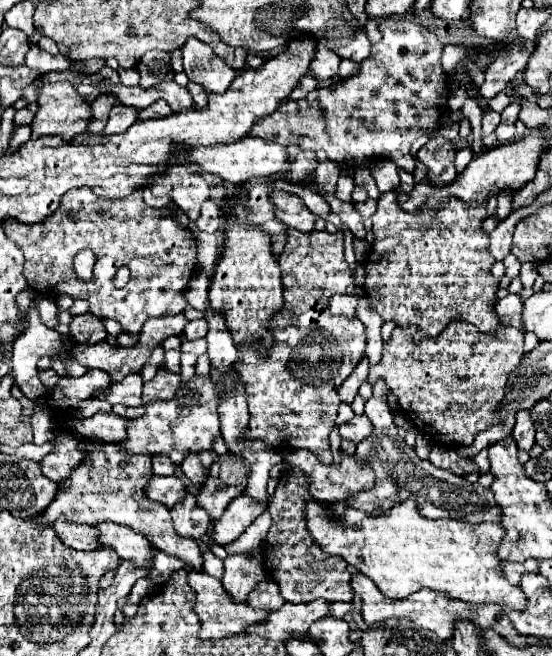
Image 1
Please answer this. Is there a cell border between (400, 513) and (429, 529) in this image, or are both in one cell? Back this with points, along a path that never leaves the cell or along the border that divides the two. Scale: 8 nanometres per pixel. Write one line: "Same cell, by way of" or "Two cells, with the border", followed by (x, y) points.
Same cell, by way of (415, 523)

